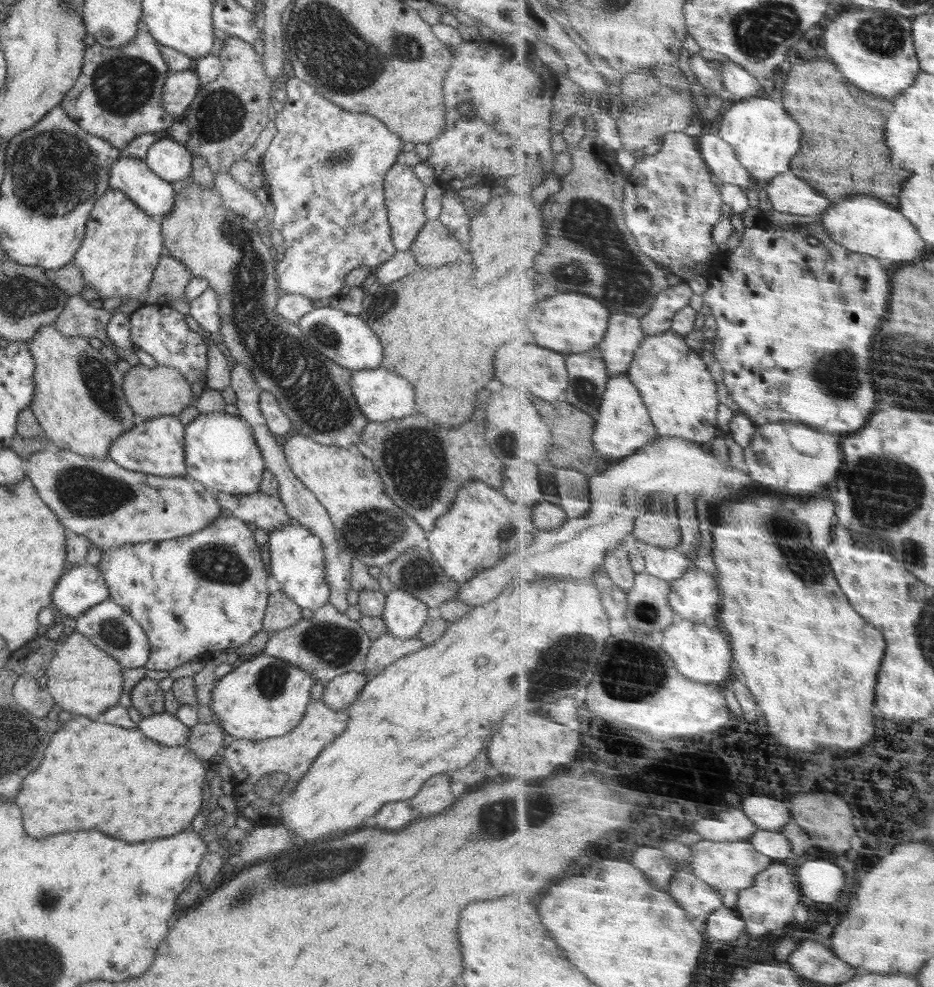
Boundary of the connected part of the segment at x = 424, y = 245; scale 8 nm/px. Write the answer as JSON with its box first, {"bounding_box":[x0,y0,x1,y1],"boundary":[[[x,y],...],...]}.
{"bounding_box":[409,219,466,268],"boundary":[[[436,219],[424,223],[409,250],[415,254],[420,267],[430,268],[458,262],[458,258],[466,253],[462,246],[450,235],[450,228]]]}

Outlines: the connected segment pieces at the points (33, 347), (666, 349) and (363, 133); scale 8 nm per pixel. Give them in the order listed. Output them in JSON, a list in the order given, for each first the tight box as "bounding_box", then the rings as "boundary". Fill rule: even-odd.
[{"bounding_box":[27,325,144,461],"boundary":[[[44,325],[28,341],[27,349],[34,357],[34,396],[29,404],[36,420],[41,424],[50,447],[57,450],[74,451],[85,457],[103,461],[109,458],[109,448],[115,438],[127,433],[144,418],[134,414],[125,399],[123,375],[115,364],[108,361],[100,350],[88,343],[87,338],[66,336],[55,329],[55,325]]]},{"bounding_box":[629,329,720,442],"boundary":[[[673,329],[649,335],[637,350],[629,376],[645,397],[645,403],[661,436],[678,436],[692,442],[713,442],[720,435],[718,384],[702,359],[684,336]]]},{"bounding_box":[259,76,403,300],"boundary":[[[292,76],[286,80],[286,99],[282,102],[282,110],[273,113],[274,125],[276,126],[276,135],[273,136],[267,151],[263,154],[259,170],[263,172],[263,188],[269,196],[269,200],[274,205],[275,214],[268,228],[280,231],[284,237],[284,258],[277,263],[277,286],[281,293],[301,294],[302,296],[318,300],[318,298],[330,298],[346,285],[346,275],[355,268],[365,265],[371,270],[383,262],[392,259],[397,250],[394,247],[391,226],[387,217],[387,208],[385,205],[384,181],[388,170],[397,163],[398,156],[402,150],[403,141],[390,131],[378,118],[374,116],[354,113],[353,111],[343,110],[340,106],[335,106],[320,94],[307,82]]]}]

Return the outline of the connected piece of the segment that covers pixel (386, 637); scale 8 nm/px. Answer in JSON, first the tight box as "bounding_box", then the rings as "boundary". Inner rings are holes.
{"bounding_box":[363,632,425,681],"boundary":[[[386,632],[383,636],[380,636],[380,638],[371,643],[363,673],[369,681],[394,661],[408,654],[418,652],[422,648],[425,648],[424,643],[416,637],[400,639]]]}

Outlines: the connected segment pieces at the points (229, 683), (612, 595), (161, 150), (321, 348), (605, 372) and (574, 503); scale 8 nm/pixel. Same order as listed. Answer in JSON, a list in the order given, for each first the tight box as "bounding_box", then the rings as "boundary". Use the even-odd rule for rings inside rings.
[{"bounding_box":[209,652,314,741],"boundary":[[[262,652],[253,660],[245,661],[237,668],[233,668],[226,676],[216,678],[209,706],[214,712],[214,720],[234,739],[254,741],[279,737],[294,730],[304,717],[308,703],[311,701],[310,688],[314,684],[314,677],[305,670],[300,670],[289,662],[272,658]]]},{"bounding_box":[594,564,629,619],"boundary":[[[602,564],[598,568],[594,579],[598,590],[602,594],[602,602],[604,602],[604,608],[606,608],[610,619],[626,617],[629,606],[627,593],[611,580],[605,565]]]},{"bounding_box":[144,138,193,183],"boundary":[[[161,138],[150,146],[144,162],[150,171],[171,183],[191,177],[192,161],[193,155],[184,145]]]},{"bounding_box":[298,306,384,371],"boundary":[[[330,306],[313,308],[299,318],[298,325],[306,340],[320,354],[352,371],[378,368],[384,358],[384,349],[377,334],[359,315],[348,314]]]},{"bounding_box":[562,346,609,419],"boundary":[[[598,346],[582,354],[568,356],[571,385],[562,400],[599,419],[609,385],[609,365]]]},{"bounding_box":[555,466,592,519],"boundary":[[[568,466],[556,467],[555,476],[562,508],[570,519],[584,518],[592,510],[592,478]]]}]

